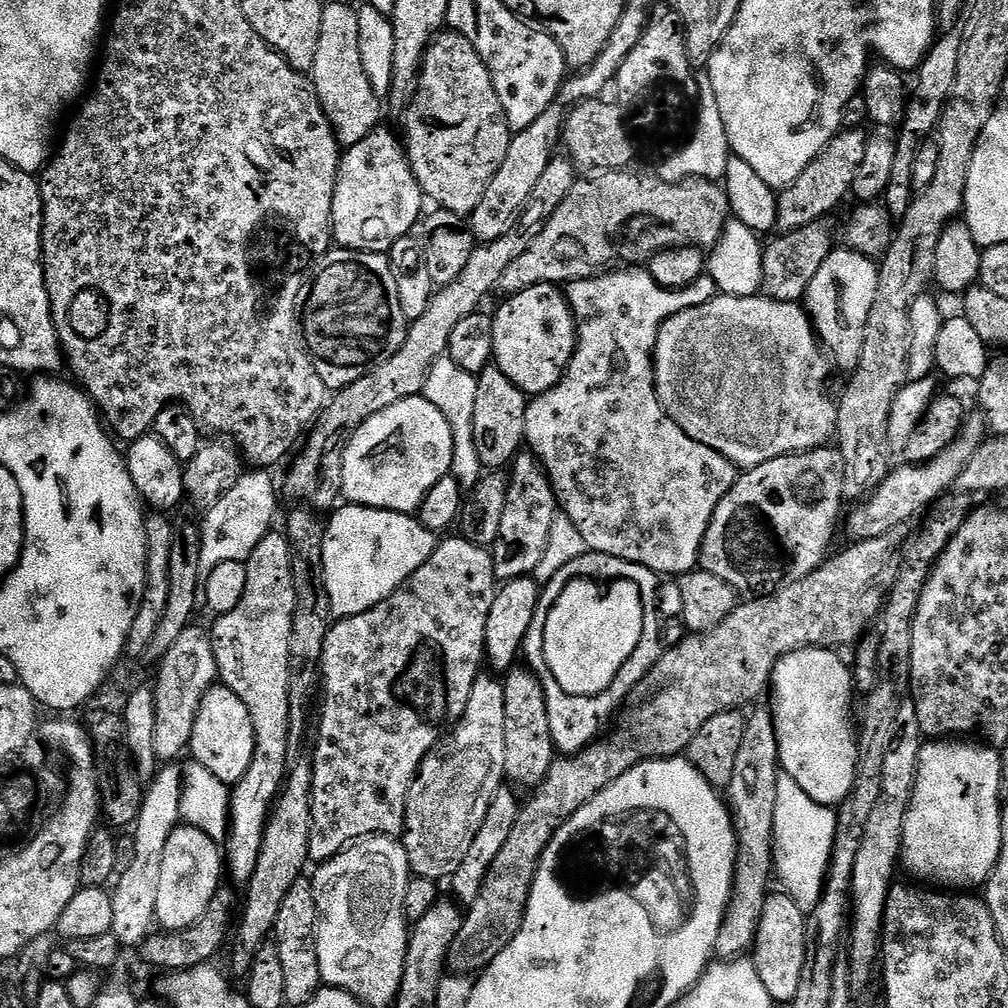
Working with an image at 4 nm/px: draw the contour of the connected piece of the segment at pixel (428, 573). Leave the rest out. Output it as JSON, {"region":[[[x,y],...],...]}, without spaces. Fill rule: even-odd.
{"region":[[[463,538],[456,540],[441,539],[430,554],[430,558],[409,578],[403,588],[399,588],[388,600],[378,602],[370,610],[357,616],[345,616],[337,619],[329,627],[326,642],[322,646],[320,674],[318,680],[318,704],[320,700],[320,717],[315,717],[316,745],[312,748],[310,763],[312,766],[312,825],[308,842],[308,858],[313,865],[325,864],[337,856],[349,844],[364,839],[365,836],[399,837],[404,831],[406,798],[412,785],[412,779],[420,770],[420,764],[428,753],[444,739],[446,733],[462,718],[466,702],[470,702],[470,686],[474,686],[477,676],[481,675],[485,663],[484,639],[486,638],[486,618],[490,606],[494,606],[498,581],[494,574],[492,553],[487,548],[474,546]]]}

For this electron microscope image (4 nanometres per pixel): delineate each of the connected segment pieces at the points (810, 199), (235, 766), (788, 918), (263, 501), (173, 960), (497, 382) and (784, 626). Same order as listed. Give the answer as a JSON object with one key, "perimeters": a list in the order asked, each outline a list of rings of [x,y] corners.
{"perimeters":[[[[841,130],[824,147],[822,154],[798,174],[798,178],[789,188],[779,193],[776,202],[776,228],[781,233],[802,230],[802,226],[810,226],[816,220],[831,217],[832,211],[843,202],[849,199],[854,177],[858,174],[858,165],[862,157],[866,155],[865,133],[847,132]]],[[[213,686],[206,690],[194,718],[194,734],[190,745],[190,756],[195,763],[206,766],[214,778],[224,784],[235,786],[250,770],[250,762],[256,753],[254,722],[250,722],[250,710],[234,690]]],[[[783,890],[773,891],[762,906],[762,918],[758,922],[754,945],[754,963],[766,994],[777,1005],[791,1005],[798,994],[798,982],[802,982],[802,966],[806,962],[806,913],[798,908],[794,899]]],[[[252,470],[241,476],[240,481],[218,502],[218,506],[211,508],[203,517],[200,529],[200,574],[201,577],[208,577],[216,566],[224,562],[247,561],[254,546],[266,538],[268,532],[273,531],[272,519],[276,516],[276,492],[278,496],[278,484],[272,481],[273,473],[268,470]]],[[[221,886],[214,894],[214,898],[210,902],[210,906],[206,906],[206,914],[202,914],[202,918],[198,918],[198,922],[194,922],[194,926],[190,926],[181,932],[157,931],[155,934],[149,934],[145,938],[143,944],[138,949],[138,955],[148,964],[153,964],[156,968],[165,968],[165,973],[188,972],[192,968],[197,968],[203,964],[215,961],[215,956],[225,948],[230,940],[230,929],[234,924],[234,912],[232,916],[232,907],[237,907],[238,896],[231,892],[233,889],[228,886]]],[[[495,366],[483,368],[478,373],[474,398],[474,450],[478,450],[481,465],[488,470],[504,470],[511,465],[525,443],[524,419],[529,397],[502,370]]],[[[888,532],[886,535],[879,536],[878,538],[855,541],[855,543],[851,545],[853,548],[848,548],[845,552],[838,553],[836,557],[833,555],[831,558],[825,559],[824,563],[821,564],[820,569],[816,572],[812,572],[806,578],[802,578],[798,582],[794,582],[790,586],[780,589],[780,591],[774,593],[773,596],[762,596],[759,598],[749,599],[747,602],[737,603],[736,608],[730,614],[730,618],[726,618],[726,622],[722,622],[722,626],[714,626],[714,630],[710,630],[709,632],[697,632],[695,634],[685,635],[686,638],[681,642],[681,644],[674,645],[669,652],[665,651],[663,655],[661,655],[660,659],[656,661],[654,667],[648,672],[648,675],[644,677],[644,681],[636,687],[636,691],[633,692],[630,697],[630,703],[619,713],[614,727],[607,733],[607,735],[597,740],[595,744],[590,744],[587,748],[583,748],[581,752],[568,754],[563,758],[553,759],[552,768],[549,769],[546,774],[546,778],[540,784],[540,787],[535,789],[533,796],[536,797],[534,797],[529,804],[525,803],[523,807],[521,807],[520,813],[518,814],[518,822],[514,822],[514,830],[510,830],[510,838],[506,838],[506,846],[502,846],[502,850],[498,850],[498,858],[494,858],[494,862],[490,866],[490,870],[482,882],[482,890],[478,894],[478,898],[474,898],[474,902],[467,909],[466,915],[463,917],[460,929],[458,930],[458,934],[454,938],[454,942],[448,951],[448,963],[446,965],[447,971],[458,976],[471,977],[473,974],[483,972],[490,962],[494,962],[494,958],[498,958],[498,954],[502,954],[502,950],[506,950],[506,946],[510,943],[510,941],[512,941],[514,934],[518,934],[520,924],[524,920],[524,911],[528,905],[528,895],[532,889],[532,883],[534,882],[534,878],[537,876],[538,869],[542,864],[542,857],[545,855],[546,849],[549,845],[551,845],[557,831],[562,826],[562,822],[566,822],[574,815],[583,813],[584,807],[590,803],[607,784],[613,784],[615,780],[621,779],[626,774],[626,770],[630,770],[634,767],[634,765],[639,764],[642,760],[667,760],[687,753],[690,742],[694,738],[694,734],[698,734],[698,730],[702,730],[702,726],[706,726],[706,722],[710,722],[710,718],[714,718],[714,714],[747,709],[749,705],[756,702],[751,702],[751,700],[758,699],[763,692],[765,695],[766,689],[772,683],[772,671],[776,669],[776,663],[778,663],[786,654],[796,652],[800,648],[832,648],[833,645],[835,645],[835,640],[843,634],[844,628],[848,628],[850,635],[857,635],[856,637],[859,637],[861,635],[861,633],[859,634],[860,627],[862,627],[872,615],[875,617],[878,609],[881,607],[882,592],[880,596],[879,588],[882,587],[884,583],[884,587],[889,583],[890,568],[888,572],[888,563],[890,563],[891,560],[893,563],[894,553],[902,544],[901,537],[898,537],[899,535],[897,535],[896,532]]]]}

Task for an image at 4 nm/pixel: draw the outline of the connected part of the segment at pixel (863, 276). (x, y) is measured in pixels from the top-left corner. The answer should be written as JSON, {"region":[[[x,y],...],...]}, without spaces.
{"region":[[[840,246],[828,255],[826,262],[822,262],[818,274],[814,274],[814,282],[810,282],[808,287],[806,311],[819,343],[825,349],[844,348],[844,364],[848,370],[855,369],[860,360],[866,318],[870,314],[870,306],[874,306],[874,290],[878,290],[879,273],[873,257],[850,252]]]}

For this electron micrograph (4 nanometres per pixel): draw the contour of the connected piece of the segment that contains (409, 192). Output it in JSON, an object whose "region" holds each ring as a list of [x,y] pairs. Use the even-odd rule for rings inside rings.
{"region":[[[378,126],[341,155],[332,199],[331,231],[341,248],[387,254],[398,238],[409,235],[412,227],[421,223],[426,205],[424,191],[414,178],[401,137],[384,127]]]}

